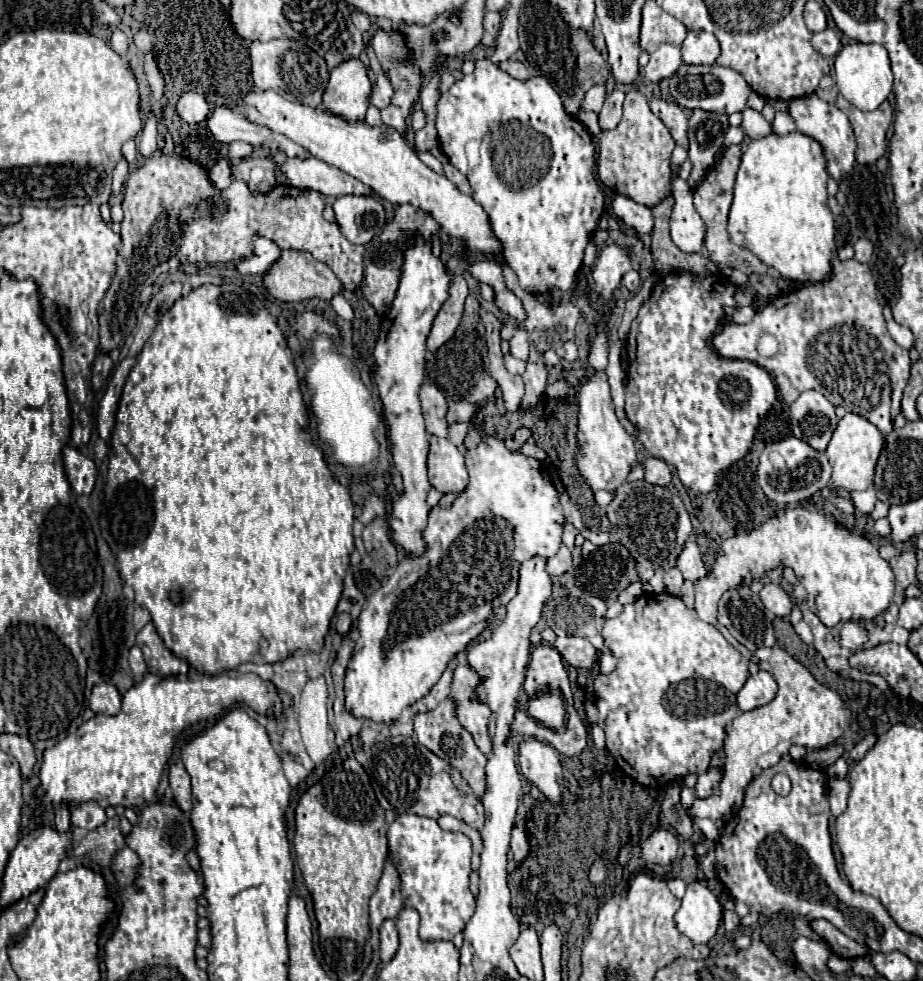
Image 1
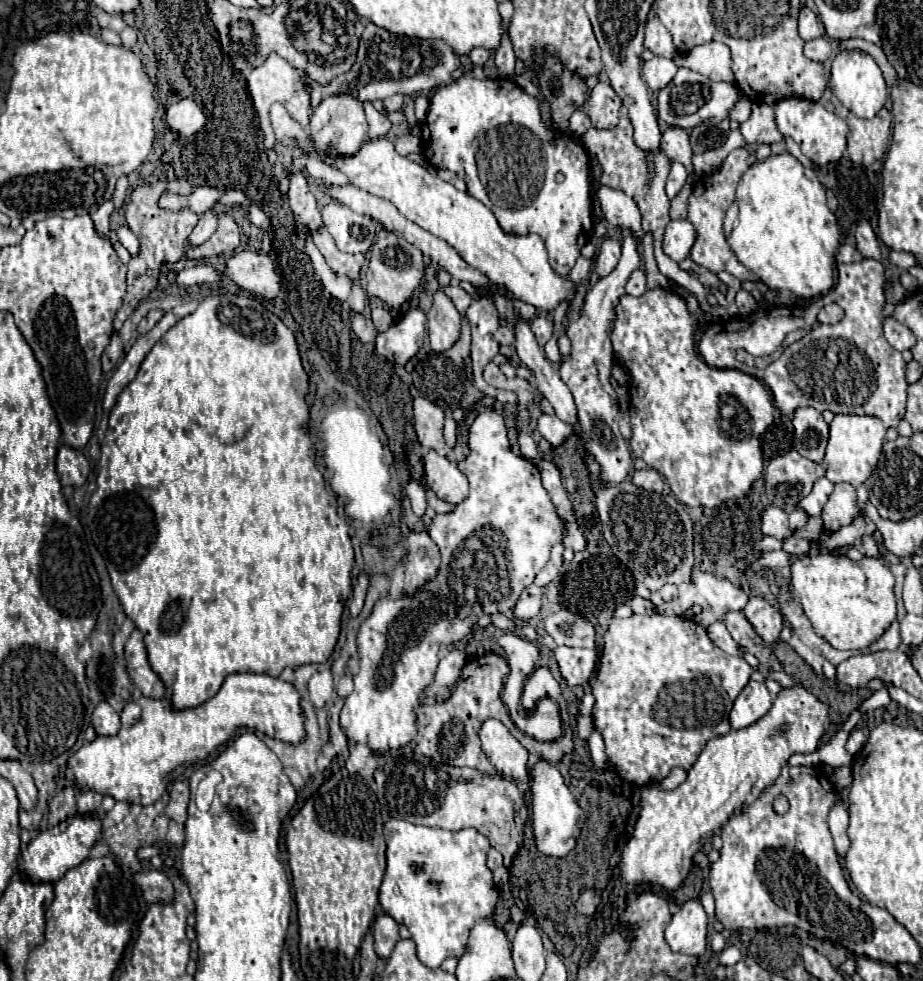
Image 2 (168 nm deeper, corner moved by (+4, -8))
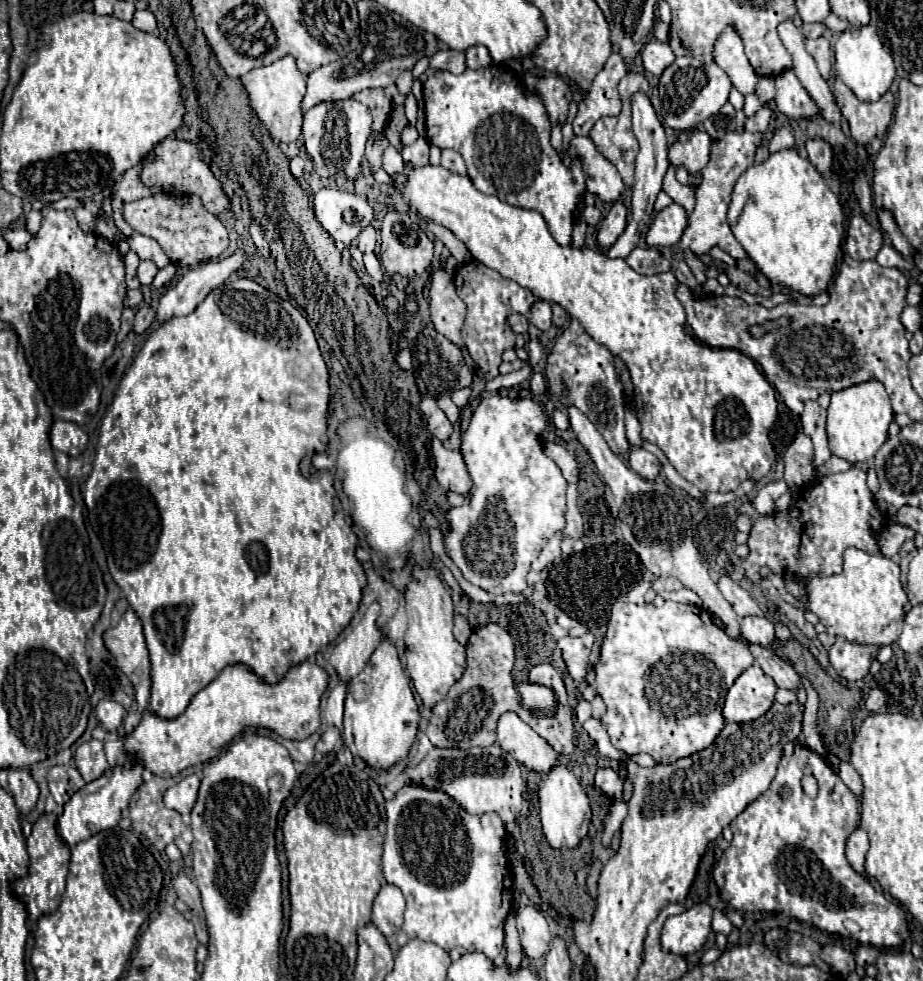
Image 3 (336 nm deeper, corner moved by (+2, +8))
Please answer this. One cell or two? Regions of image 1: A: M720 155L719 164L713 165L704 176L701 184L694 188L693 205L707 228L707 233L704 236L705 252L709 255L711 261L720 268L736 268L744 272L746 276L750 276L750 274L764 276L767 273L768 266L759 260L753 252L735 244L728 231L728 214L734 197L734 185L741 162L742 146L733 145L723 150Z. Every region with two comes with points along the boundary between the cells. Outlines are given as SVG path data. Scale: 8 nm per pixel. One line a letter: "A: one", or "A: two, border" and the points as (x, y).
A: one

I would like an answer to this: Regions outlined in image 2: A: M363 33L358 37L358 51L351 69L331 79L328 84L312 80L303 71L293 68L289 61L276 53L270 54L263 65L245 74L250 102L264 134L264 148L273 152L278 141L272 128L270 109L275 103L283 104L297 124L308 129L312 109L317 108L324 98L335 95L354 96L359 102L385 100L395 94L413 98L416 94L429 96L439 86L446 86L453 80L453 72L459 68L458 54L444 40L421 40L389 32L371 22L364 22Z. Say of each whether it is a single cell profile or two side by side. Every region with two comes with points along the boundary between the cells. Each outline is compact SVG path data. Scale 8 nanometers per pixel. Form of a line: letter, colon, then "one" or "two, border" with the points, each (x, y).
A: two, border (304, 75), (301, 78), (301, 82), (309, 92), (309, 104), (312, 108)

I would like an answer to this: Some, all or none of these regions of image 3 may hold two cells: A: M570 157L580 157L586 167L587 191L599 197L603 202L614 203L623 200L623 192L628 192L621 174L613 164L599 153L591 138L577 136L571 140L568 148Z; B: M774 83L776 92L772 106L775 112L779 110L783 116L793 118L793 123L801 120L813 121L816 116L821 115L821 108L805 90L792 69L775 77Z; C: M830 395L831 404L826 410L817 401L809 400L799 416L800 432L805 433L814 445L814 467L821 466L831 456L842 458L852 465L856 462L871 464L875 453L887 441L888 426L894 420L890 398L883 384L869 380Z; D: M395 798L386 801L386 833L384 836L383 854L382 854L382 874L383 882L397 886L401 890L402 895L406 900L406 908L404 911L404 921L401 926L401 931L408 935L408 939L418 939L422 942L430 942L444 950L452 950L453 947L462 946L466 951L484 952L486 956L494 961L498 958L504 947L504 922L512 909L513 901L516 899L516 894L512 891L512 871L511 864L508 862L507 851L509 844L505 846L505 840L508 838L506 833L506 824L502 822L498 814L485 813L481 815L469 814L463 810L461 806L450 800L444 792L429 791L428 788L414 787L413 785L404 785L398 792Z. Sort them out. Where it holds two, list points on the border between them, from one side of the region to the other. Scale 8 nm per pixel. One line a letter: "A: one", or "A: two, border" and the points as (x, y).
A: one
B: one
C: two, border (826, 410), (825, 430), (827, 445), (832, 455)
D: one

